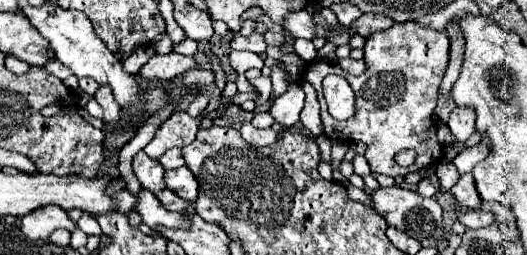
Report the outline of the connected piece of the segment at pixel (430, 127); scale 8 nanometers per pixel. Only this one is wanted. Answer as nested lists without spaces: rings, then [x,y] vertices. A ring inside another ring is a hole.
[[[406,21],[396,23],[384,33],[372,33],[366,39],[368,69],[360,77],[342,71],[332,61],[312,61],[302,73],[302,79],[308,81],[318,93],[320,117],[326,137],[334,141],[362,141],[366,145],[364,157],[370,163],[372,173],[404,177],[410,171],[420,171],[424,167],[436,165],[438,159],[444,155],[444,149],[436,137],[436,121],[432,115],[438,99],[438,89],[448,65],[448,49],[450,39],[444,31],[436,31],[416,21]],[[330,73],[346,77],[350,87],[356,91],[356,115],[350,121],[336,121],[326,109],[326,101],[322,95],[322,79]],[[402,149],[414,149],[418,153],[414,165],[396,165],[394,155]]]

